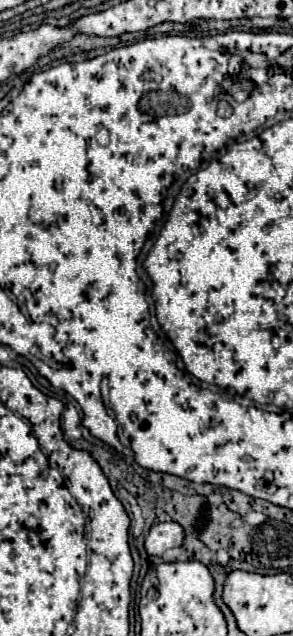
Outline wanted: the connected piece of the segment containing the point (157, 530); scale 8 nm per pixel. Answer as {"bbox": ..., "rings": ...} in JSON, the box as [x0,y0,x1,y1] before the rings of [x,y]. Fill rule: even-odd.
{"bbox":[146,523,184,555],"rings":[[[156,523],[148,537],[146,537],[146,551],[148,555],[162,555],[166,549],[172,547],[180,547],[184,541],[184,529],[180,527],[180,523]]]}

